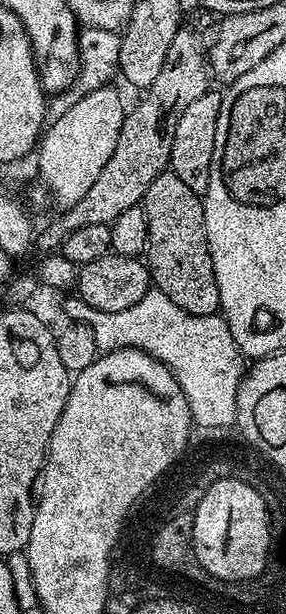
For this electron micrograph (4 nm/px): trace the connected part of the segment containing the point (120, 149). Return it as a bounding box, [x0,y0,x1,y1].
[35,26,211,250]

